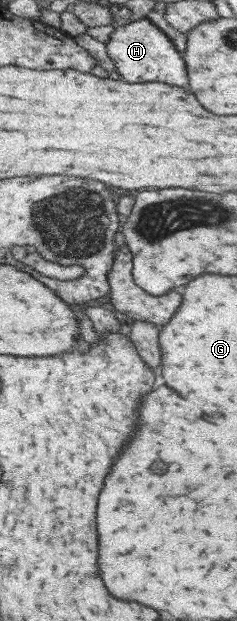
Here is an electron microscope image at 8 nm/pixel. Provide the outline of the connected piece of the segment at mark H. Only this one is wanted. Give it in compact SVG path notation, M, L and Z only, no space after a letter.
M133 18L133 22L128 25L118 26L112 33L112 39L106 43L107 54L114 61L116 70L119 72L121 79L128 83L150 83L162 82L178 87L186 87L189 83L189 68L182 51L179 50L173 39L148 18Z

